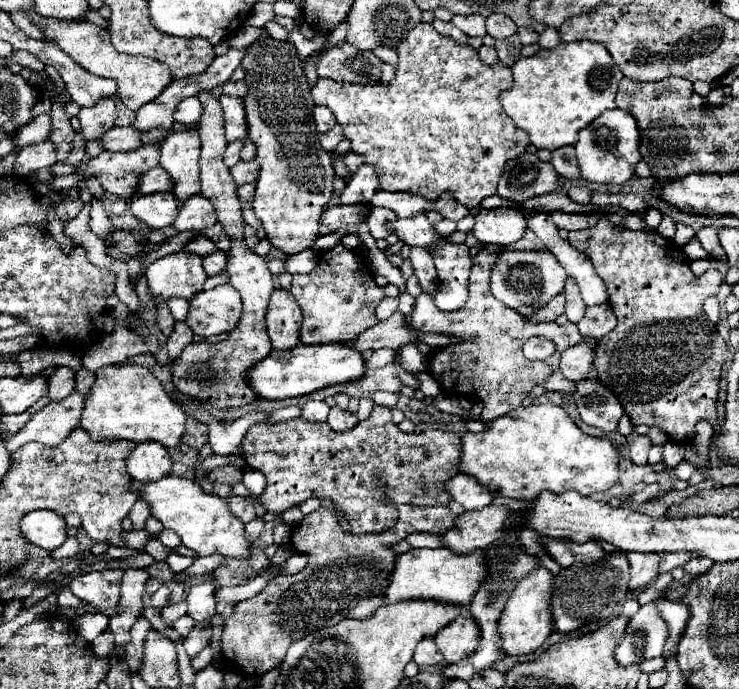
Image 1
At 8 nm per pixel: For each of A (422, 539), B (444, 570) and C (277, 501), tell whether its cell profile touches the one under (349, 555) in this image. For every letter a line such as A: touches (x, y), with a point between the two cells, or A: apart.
A: touches (422, 532)
B: touches (388, 577)
C: touches (397, 517)

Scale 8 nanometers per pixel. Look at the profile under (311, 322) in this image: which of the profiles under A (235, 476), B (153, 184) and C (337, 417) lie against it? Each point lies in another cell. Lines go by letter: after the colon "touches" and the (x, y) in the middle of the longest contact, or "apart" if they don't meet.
A: apart
B: apart
C: apart

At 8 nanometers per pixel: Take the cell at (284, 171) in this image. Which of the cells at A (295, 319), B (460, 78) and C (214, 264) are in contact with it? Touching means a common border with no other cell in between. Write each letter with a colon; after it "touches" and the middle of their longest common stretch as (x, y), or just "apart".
A: apart
B: touches (311, 97)
C: apart

